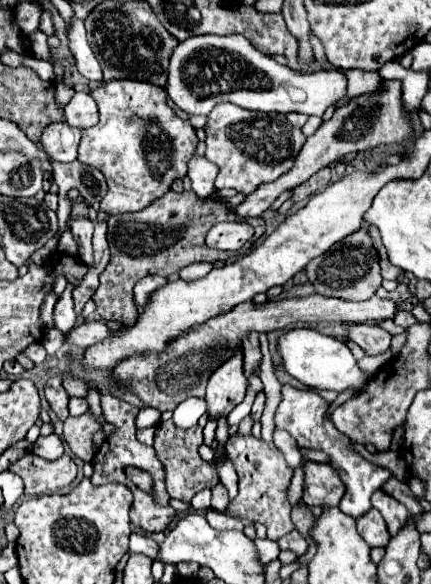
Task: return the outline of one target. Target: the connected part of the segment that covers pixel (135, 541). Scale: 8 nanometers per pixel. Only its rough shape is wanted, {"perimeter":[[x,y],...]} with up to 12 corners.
{"perimeter":[[132,533],[130,553],[144,553],[150,559],[158,555],[158,543],[148,535]]}

